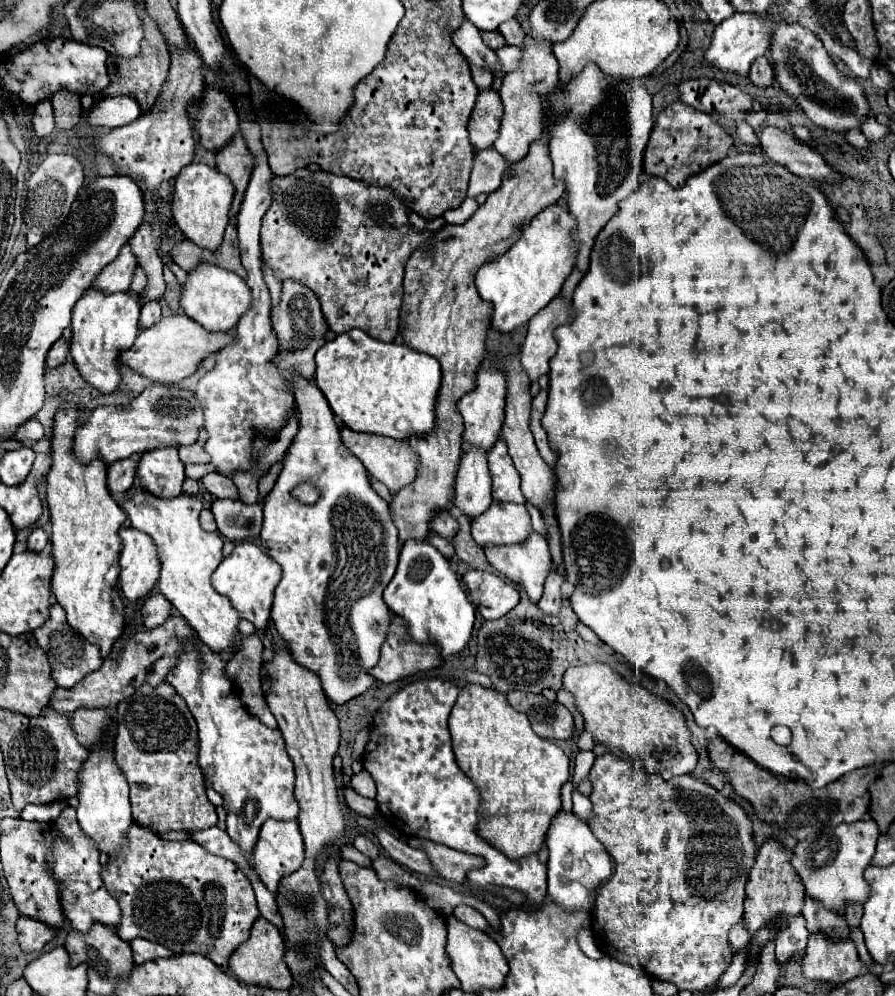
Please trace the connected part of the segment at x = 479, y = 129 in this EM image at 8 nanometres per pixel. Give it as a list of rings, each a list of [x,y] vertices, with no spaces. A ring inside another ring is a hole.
[[[483,90],[471,112],[469,134],[475,150],[489,148],[499,136],[499,124],[503,116],[503,104],[497,92]]]

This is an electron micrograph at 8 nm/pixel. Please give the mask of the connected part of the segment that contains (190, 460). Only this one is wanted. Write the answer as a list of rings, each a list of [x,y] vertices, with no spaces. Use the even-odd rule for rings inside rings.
[[[201,432],[199,440],[191,446],[179,446],[179,456],[183,460],[183,464],[207,464],[209,462],[209,454],[205,452],[205,440],[207,440],[207,432]]]

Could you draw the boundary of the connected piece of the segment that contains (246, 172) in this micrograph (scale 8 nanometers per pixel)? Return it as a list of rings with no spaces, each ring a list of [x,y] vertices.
[[[237,134],[227,148],[217,152],[217,170],[227,174],[235,186],[235,196],[233,196],[233,204],[231,204],[231,220],[235,222],[237,212],[241,208],[243,196],[245,196],[245,188],[249,184],[249,176],[251,176],[251,168],[253,168],[253,156],[249,154],[245,140],[241,134]]]

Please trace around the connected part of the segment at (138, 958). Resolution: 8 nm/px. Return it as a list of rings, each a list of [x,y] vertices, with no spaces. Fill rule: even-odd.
[[[135,938],[131,942],[131,948],[133,948],[133,960],[135,964],[143,964],[143,962],[149,962],[149,960],[155,960],[155,958],[169,958],[173,956],[173,952],[157,942],[149,942],[145,938]]]

